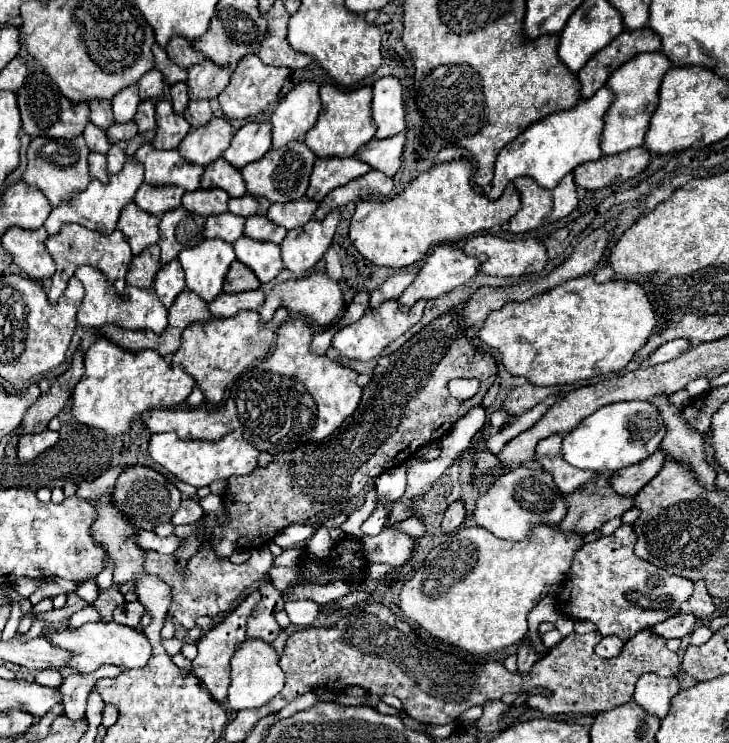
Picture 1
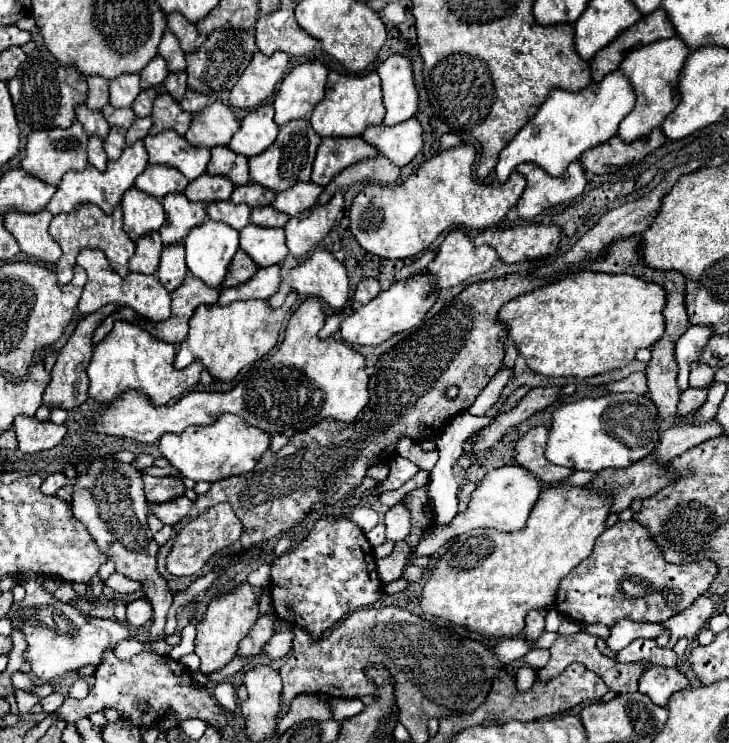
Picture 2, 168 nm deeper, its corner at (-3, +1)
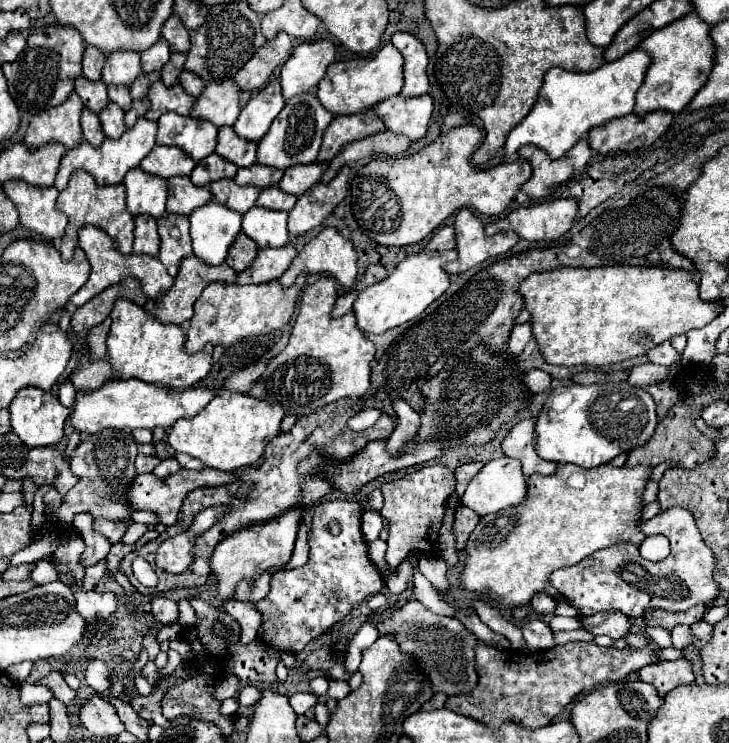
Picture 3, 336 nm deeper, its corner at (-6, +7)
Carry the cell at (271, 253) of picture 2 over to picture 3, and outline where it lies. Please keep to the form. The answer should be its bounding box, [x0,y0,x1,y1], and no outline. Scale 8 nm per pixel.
[242,205,290,247]

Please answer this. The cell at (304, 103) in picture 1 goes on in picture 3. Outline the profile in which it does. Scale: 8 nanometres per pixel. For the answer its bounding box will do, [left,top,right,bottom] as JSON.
[282,39,336,99]

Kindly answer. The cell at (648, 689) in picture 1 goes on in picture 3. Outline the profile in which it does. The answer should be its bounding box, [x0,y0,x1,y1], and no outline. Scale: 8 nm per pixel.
[638,657,694,697]

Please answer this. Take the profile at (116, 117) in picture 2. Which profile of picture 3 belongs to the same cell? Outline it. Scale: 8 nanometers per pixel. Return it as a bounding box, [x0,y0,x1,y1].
[108,87,132,111]

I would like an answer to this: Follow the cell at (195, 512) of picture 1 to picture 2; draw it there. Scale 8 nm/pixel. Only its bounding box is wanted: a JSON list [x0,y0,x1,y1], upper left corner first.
[151,495,191,525]

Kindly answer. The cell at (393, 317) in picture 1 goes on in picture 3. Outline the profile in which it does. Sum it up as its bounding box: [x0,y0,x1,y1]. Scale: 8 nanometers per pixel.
[354,251,456,333]

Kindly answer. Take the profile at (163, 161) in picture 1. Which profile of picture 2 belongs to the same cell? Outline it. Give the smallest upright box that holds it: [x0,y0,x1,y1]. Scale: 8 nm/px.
[143,133,209,181]

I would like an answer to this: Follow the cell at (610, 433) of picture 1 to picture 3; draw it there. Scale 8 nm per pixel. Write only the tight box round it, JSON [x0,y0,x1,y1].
[534,381,658,469]

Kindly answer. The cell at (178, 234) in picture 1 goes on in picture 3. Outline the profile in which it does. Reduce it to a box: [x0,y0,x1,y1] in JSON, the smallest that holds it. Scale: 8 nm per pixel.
[166,179,212,215]

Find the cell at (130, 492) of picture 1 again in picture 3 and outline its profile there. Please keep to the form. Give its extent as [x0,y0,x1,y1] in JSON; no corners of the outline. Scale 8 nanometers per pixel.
[154,459,180,477]

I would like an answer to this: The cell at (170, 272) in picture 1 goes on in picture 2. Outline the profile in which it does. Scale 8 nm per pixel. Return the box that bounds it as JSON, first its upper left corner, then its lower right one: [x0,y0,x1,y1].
[157,243,187,293]

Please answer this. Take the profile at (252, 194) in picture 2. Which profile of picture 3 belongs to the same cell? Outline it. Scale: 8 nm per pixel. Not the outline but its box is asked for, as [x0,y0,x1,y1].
[234,163,282,187]

